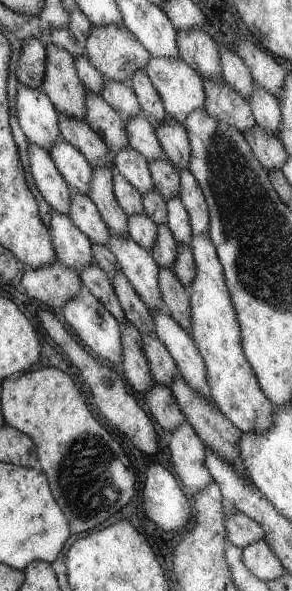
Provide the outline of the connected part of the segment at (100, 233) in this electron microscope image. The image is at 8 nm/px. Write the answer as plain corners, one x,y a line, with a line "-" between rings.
72,190
68,217
87,238
90,238
93,245
98,244
108,248
112,234
89,197

